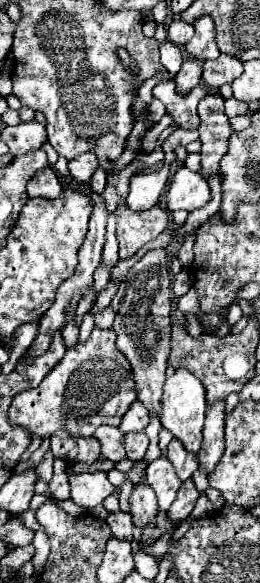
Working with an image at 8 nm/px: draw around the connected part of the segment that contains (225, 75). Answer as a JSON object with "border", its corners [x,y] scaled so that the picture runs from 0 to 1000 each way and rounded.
{"border":[[[850,93],[835,103],[819,106],[788,106],[788,120],[781,120],[781,137],[804,151],[842,151],[858,144],[888,144],[935,120],[935,106],[896,99],[896,96],[873,96],[873,93]]]}

